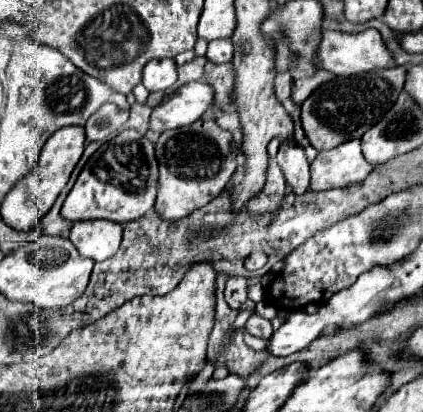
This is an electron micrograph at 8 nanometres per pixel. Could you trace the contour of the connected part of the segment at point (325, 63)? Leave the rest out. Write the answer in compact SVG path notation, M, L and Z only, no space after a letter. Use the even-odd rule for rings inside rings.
M365 29L361 33L341 33L341 31L325 31L319 45L319 67L327 69L335 75L357 75L375 69L385 69L393 65L393 55L387 49L381 33L377 29Z

